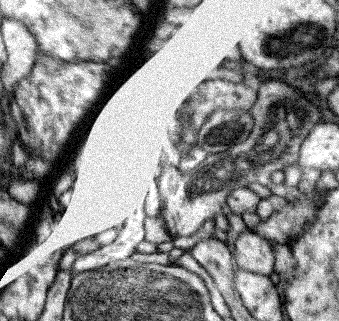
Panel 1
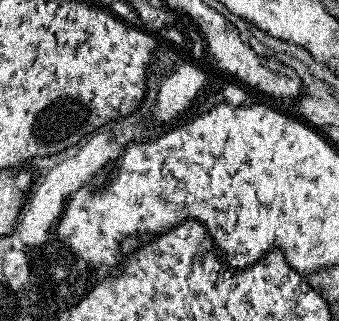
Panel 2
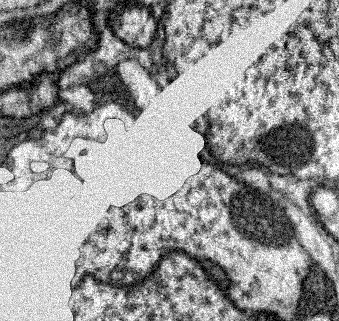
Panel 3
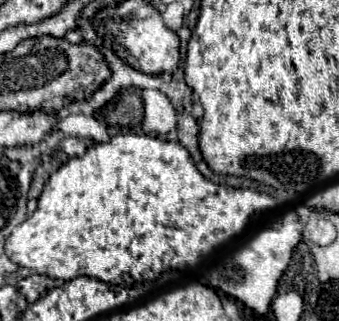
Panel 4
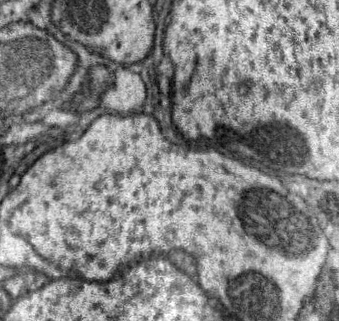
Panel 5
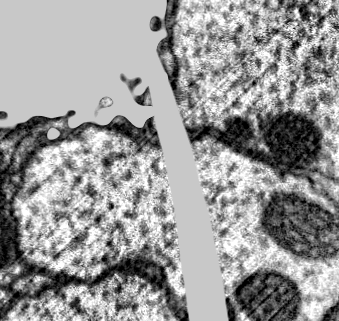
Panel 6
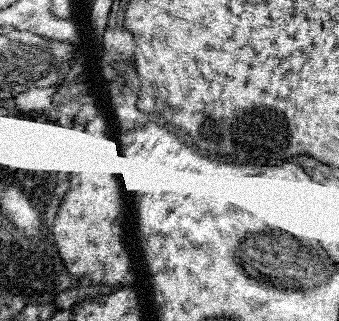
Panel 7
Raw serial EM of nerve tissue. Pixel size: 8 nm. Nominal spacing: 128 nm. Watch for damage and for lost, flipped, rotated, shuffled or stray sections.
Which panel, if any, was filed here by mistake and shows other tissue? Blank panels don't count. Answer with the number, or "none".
1

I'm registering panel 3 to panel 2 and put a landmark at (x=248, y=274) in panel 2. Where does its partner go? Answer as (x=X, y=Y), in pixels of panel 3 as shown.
(x=109, y=289)

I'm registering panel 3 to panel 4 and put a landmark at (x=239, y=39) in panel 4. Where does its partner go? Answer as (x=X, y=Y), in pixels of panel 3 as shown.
(x=210, y=14)

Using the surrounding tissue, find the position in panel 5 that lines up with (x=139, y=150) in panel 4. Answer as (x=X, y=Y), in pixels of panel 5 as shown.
(x=129, y=126)

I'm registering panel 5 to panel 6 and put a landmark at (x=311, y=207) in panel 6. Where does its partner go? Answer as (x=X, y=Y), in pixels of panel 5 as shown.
(x=296, y=209)

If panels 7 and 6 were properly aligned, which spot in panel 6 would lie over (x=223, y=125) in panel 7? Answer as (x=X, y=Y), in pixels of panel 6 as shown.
(x=250, y=126)

